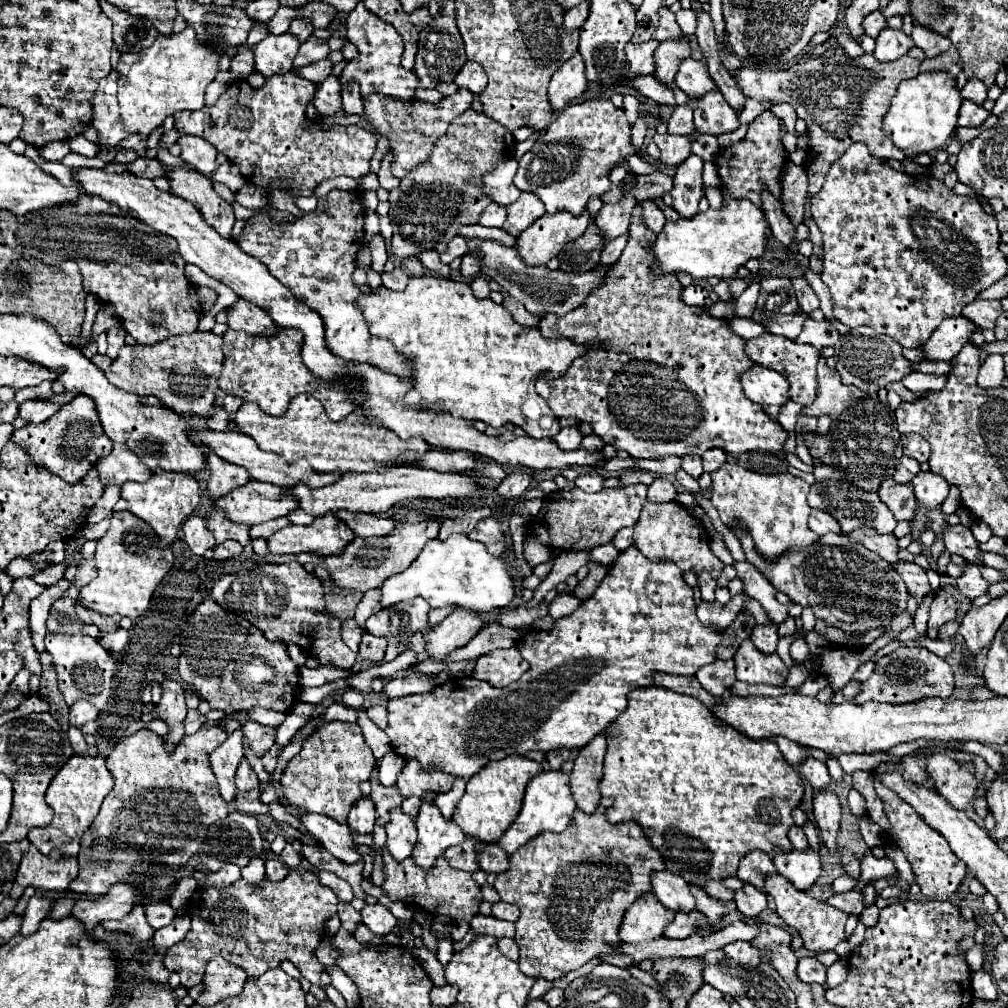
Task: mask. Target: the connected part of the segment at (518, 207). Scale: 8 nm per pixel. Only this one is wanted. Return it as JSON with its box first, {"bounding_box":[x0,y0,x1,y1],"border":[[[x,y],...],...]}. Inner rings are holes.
{"bounding_box":[502,193,546,237],"border":[[[522,193],[514,203],[506,207],[506,211],[508,211],[508,217],[502,229],[508,231],[512,237],[520,235],[530,223],[534,223],[538,217],[546,213],[540,199],[536,199],[536,195],[532,193]]]}

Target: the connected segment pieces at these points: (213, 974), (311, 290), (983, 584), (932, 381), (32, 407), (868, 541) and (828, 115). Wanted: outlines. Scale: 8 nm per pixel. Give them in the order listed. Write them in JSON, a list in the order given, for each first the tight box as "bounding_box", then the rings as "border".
[{"bounding_box":[196,957,248,1007],"border":[[[212,957],[206,965],[206,973],[202,981],[204,989],[202,989],[202,995],[196,999],[196,1005],[212,1007],[224,1001],[226,997],[238,995],[246,979],[248,977],[240,967],[226,963],[226,959],[222,957]]]},{"bounding_box":[238,191,412,379],"border":[[[330,191],[326,197],[318,199],[316,211],[304,213],[304,217],[298,219],[296,223],[278,225],[266,213],[252,217],[250,223],[244,227],[242,235],[238,237],[238,245],[244,253],[262,261],[268,267],[268,271],[282,285],[286,285],[292,291],[292,295],[296,295],[296,299],[300,299],[306,307],[310,307],[322,317],[326,343],[334,355],[340,355],[342,359],[352,359],[358,363],[372,363],[372,367],[380,367],[392,375],[400,375],[402,379],[412,377],[412,363],[408,363],[408,359],[404,359],[404,355],[400,355],[392,347],[392,341],[374,337],[368,331],[368,321],[364,319],[362,311],[356,307],[356,299],[368,293],[366,289],[358,287],[352,279],[352,273],[356,269],[356,253],[364,245],[362,225],[364,225],[364,209],[360,203],[360,193],[358,191]]]},{"bounding_box":[956,565,988,599],"border":[[[966,565],[962,575],[956,579],[956,583],[958,583],[960,593],[968,599],[976,599],[988,591],[988,581],[982,577],[982,573],[980,573],[980,569],[976,569],[976,565]]]},{"bounding_box":[902,371,946,397],"border":[[[912,371],[910,375],[904,377],[902,385],[906,389],[910,389],[916,397],[918,395],[926,395],[928,391],[938,391],[938,389],[944,389],[944,383],[946,383],[946,375],[938,377],[938,375],[924,375],[924,373],[918,373],[918,371]]]},{"bounding_box":[20,399,60,423],"border":[[[48,399],[24,401],[20,405],[20,417],[26,419],[28,423],[42,423],[42,421],[50,419],[58,409],[60,409],[60,405],[56,405],[56,403],[48,401]]]},{"bounding_box":[848,529,898,563],"border":[[[858,529],[854,533],[850,533],[848,537],[852,537],[854,541],[860,541],[864,547],[868,547],[870,551],[878,553],[882,559],[886,559],[888,563],[898,563],[898,539],[894,535],[878,535],[874,533],[874,529]]]},{"bounding_box":[736,55,920,195],"border":[[[834,55],[830,59],[806,59],[790,67],[742,67],[738,69],[736,83],[746,97],[756,101],[770,101],[774,105],[790,103],[798,119],[806,121],[810,149],[808,165],[804,167],[808,173],[808,195],[814,195],[822,189],[830,163],[834,163],[846,151],[846,147],[856,141],[866,143],[872,155],[878,159],[906,159],[904,151],[896,149],[896,145],[884,135],[882,119],[888,113],[898,85],[904,79],[916,77],[918,73],[920,61],[908,55],[890,63],[880,63],[872,55],[862,55],[858,59],[848,55]]]}]

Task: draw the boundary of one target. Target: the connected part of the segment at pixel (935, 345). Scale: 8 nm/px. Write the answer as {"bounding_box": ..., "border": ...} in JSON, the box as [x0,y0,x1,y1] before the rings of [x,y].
{"bounding_box":[922,315,976,361],"border":[[[962,315],[944,319],[940,327],[930,335],[930,339],[922,345],[924,355],[930,361],[950,361],[954,359],[960,349],[970,343],[970,335],[976,331],[976,325]]]}

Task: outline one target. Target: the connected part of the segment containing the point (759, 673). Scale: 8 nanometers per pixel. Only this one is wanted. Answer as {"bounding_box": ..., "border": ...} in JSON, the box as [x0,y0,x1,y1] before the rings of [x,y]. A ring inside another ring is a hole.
{"bounding_box":[734,639,788,687],"border":[[[746,639],[740,649],[734,655],[736,661],[736,677],[750,685],[774,685],[780,687],[786,683],[788,667],[782,663],[782,659],[772,653],[764,655],[756,651],[750,639]]]}

